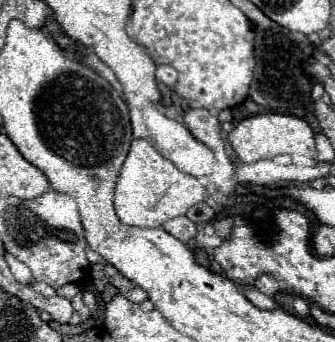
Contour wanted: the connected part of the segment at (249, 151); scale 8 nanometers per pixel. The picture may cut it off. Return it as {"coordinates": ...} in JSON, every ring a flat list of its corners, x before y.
{"coordinates":[[279,112,255,114,255,116,249,116,249,118,243,118,229,132,229,144,237,152,239,160,245,162,245,164,265,160,265,158,275,158,279,154,303,154,303,156,309,156,309,158,317,158,315,132,311,130,311,126,297,116,279,114]]}

